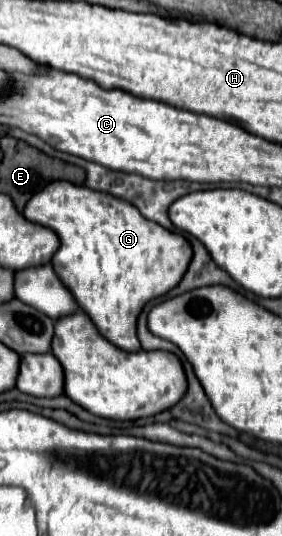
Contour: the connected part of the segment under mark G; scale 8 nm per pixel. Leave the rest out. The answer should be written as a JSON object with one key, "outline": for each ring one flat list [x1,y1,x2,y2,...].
{"outline":[[69,181,49,183,43,191,39,191,35,197,29,199,23,215,33,223,53,229,59,235,61,247,51,261,53,269,59,275,59,279,77,297,79,307,91,317,99,333,119,349,139,351,141,343,137,337,137,317,147,301,165,295,183,279,193,257,191,243,183,235,171,233,165,227,145,219,139,213,139,209,127,203,125,199,113,197,109,193,93,191,83,185,73,185]]}

